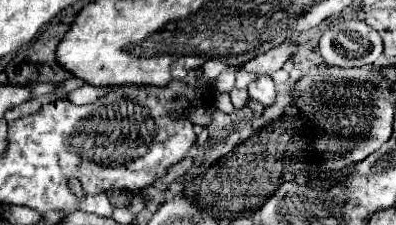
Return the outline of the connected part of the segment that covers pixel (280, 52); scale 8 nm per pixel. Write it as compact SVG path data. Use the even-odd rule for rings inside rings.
M294 41L282 43L282 45L270 49L270 51L266 51L266 53L262 53L262 55L254 57L252 61L248 61L248 63L244 65L244 69L250 71L250 73L256 73L256 75L264 75L264 73L270 75L270 73L282 69L282 65L284 65L288 59L294 57L296 49L298 49L298 45L296 45Z

